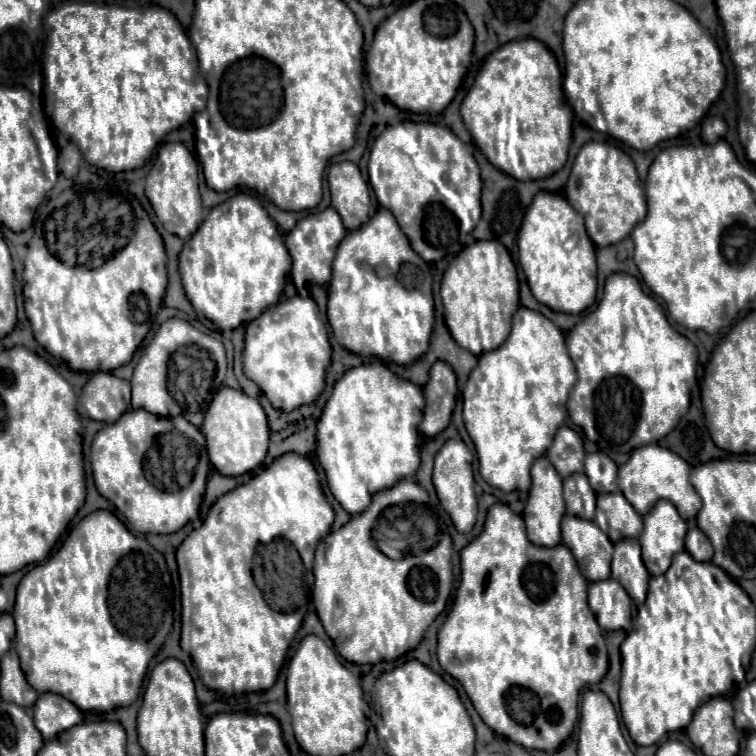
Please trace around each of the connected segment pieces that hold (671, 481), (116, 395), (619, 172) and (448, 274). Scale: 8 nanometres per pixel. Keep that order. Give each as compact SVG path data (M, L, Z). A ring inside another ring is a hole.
M646 444L636 448L630 460L618 468L618 488L640 514L648 514L652 510L652 504L656 504L656 500L672 500L680 516L684 516L684 520L690 520L700 510L700 496L692 488L688 476L690 464L684 464L684 460L676 456L676 452L662 448L658 444Z
M94 372L82 390L80 402L88 416L98 422L116 422L128 408L126 380L108 372Z
M588 142L580 148L566 184L566 200L584 216L588 236L596 246L620 242L646 216L646 196L632 158L604 142Z
M480 240L480 242L474 242L468 248L464 248L452 260L452 264L444 272L440 296L442 296L442 302L444 302L444 320L446 320L446 326L450 328L452 338L462 348L470 350L474 356L480 356L482 352L498 348L508 338L512 314L520 306L520 298L518 298L518 274L516 274L516 266L514 266L508 250L498 240Z

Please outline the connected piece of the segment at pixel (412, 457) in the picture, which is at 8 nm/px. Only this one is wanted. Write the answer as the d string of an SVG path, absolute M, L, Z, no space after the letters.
M372 362L366 366L350 368L342 374L342 378L334 384L334 392L324 406L324 412L318 420L318 462L326 472L328 488L340 506L348 514L360 514L368 508L372 496L384 488L392 488L392 484L414 478L420 466L418 454L418 424L424 412L424 396L418 386L408 380L392 374L382 362Z

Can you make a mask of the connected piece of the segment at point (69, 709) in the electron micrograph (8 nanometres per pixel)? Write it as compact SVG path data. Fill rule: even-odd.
M52 692L40 694L32 712L34 712L34 724L44 736L44 740L54 740L60 732L84 720L82 712L70 700Z

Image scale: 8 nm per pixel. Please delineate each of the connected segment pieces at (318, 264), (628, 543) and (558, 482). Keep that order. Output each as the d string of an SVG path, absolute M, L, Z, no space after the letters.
M332 206L322 212L314 212L306 216L296 224L292 232L286 234L286 248L294 258L292 281L298 289L298 294L302 290L309 290L313 284L320 284L320 286L328 284L330 270L332 270L332 256L336 256L336 248L344 236L346 236L346 228L340 220L340 214Z
M636 538L620 540L614 544L612 578L618 580L628 596L640 606L646 600L650 574L640 558L640 544Z
M540 456L532 466L532 488L530 488L530 496L528 496L522 516L526 522L526 530L528 530L528 540L532 544L546 546L546 548L560 544L560 520L564 516L562 478L556 472L556 468L552 468L552 464L546 456Z

